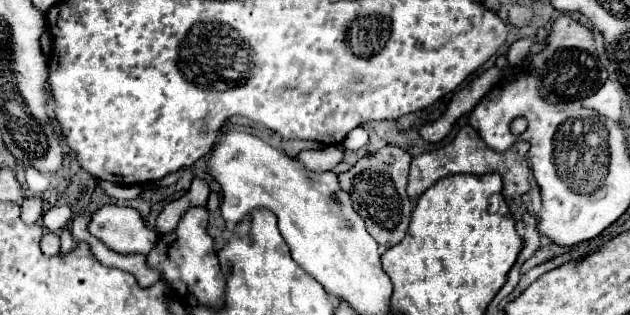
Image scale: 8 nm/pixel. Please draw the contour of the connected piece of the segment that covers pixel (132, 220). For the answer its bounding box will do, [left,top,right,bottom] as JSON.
[88,204,158,254]

